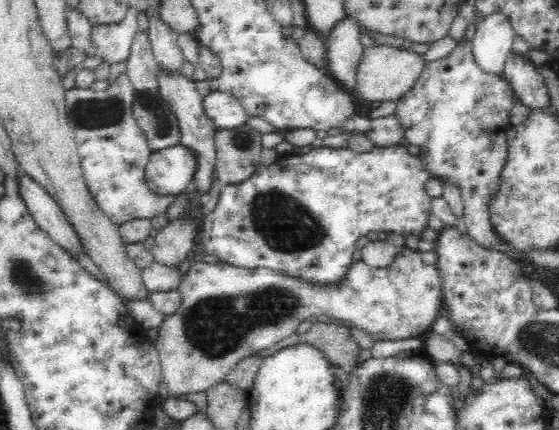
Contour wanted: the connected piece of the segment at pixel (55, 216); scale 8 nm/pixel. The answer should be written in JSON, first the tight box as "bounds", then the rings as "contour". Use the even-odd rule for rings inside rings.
{"bounds":[18,169,86,258],"contour":[[[21,169],[18,170],[18,190],[28,208],[28,213],[39,226],[39,231],[46,232],[57,246],[71,252],[74,258],[76,252],[86,252],[76,231],[54,198]]]}

